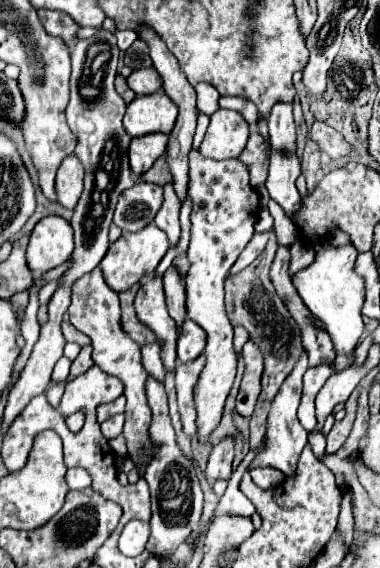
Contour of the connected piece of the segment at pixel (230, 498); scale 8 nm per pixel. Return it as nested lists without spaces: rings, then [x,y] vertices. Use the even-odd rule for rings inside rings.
[[[262,441],[256,449],[250,449],[248,455],[246,455],[246,457],[242,459],[242,463],[238,465],[238,469],[232,473],[232,477],[230,477],[230,481],[228,481],[228,489],[226,489],[226,493],[222,495],[222,499],[220,499],[220,503],[218,503],[218,507],[216,507],[210,523],[212,523],[214,519],[222,517],[222,515],[250,517],[250,515],[256,511],[254,505],[250,503],[250,499],[246,499],[246,495],[240,491],[240,477],[242,477],[244,471],[248,471],[248,465],[256,459],[256,455],[260,453],[260,449],[264,449],[264,441]]]

